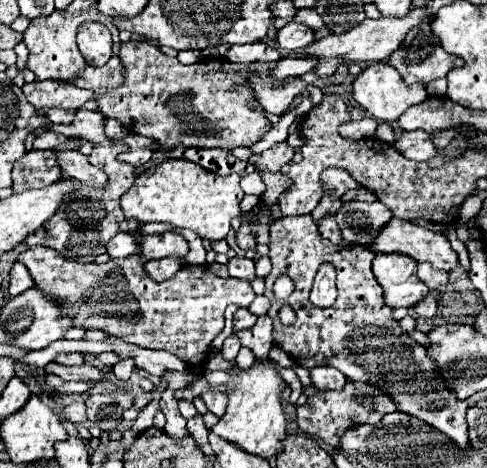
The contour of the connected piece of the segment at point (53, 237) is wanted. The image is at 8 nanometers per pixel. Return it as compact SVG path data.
M104 141L96 145L94 151L88 155L88 159L94 167L102 169L110 181L100 189L78 187L74 193L70 193L70 197L62 201L54 217L50 217L40 229L36 229L26 237L26 245L44 245L58 251L66 259L78 263L92 263L98 255L106 253L104 243L108 243L110 237L114 237L120 231L136 231L138 221L124 217L120 209L120 197L132 187L134 171L136 171L134 167L124 165L116 159L116 155L122 151L128 151L128 147L122 141Z

